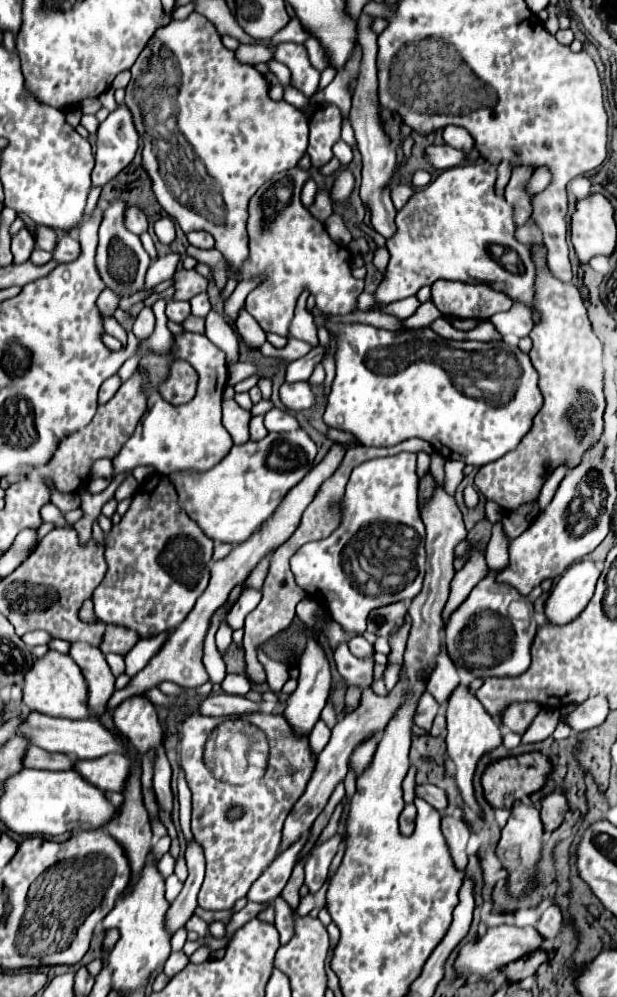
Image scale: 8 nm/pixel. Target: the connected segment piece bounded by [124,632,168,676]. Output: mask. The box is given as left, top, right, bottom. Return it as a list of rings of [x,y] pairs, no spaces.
[[[168,632],[166,634],[158,634],[154,638],[142,638],[142,640],[138,640],[138,644],[124,656],[126,674],[128,676],[136,676],[148,664],[148,660],[160,650],[160,646],[164,644],[166,636],[168,636]]]

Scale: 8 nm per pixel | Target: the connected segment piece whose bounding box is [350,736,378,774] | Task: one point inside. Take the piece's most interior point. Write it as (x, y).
(361, 756)

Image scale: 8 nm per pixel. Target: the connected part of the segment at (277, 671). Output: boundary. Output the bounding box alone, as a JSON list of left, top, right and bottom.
[256,647,289,693]

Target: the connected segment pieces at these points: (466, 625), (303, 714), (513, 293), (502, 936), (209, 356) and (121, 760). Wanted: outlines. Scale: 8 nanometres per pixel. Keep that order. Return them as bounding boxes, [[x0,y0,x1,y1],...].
[[446,570,536,678],[284,638,330,736],[374,162,534,310],[454,924,542,980],[112,332,232,478],[74,752,130,792]]

